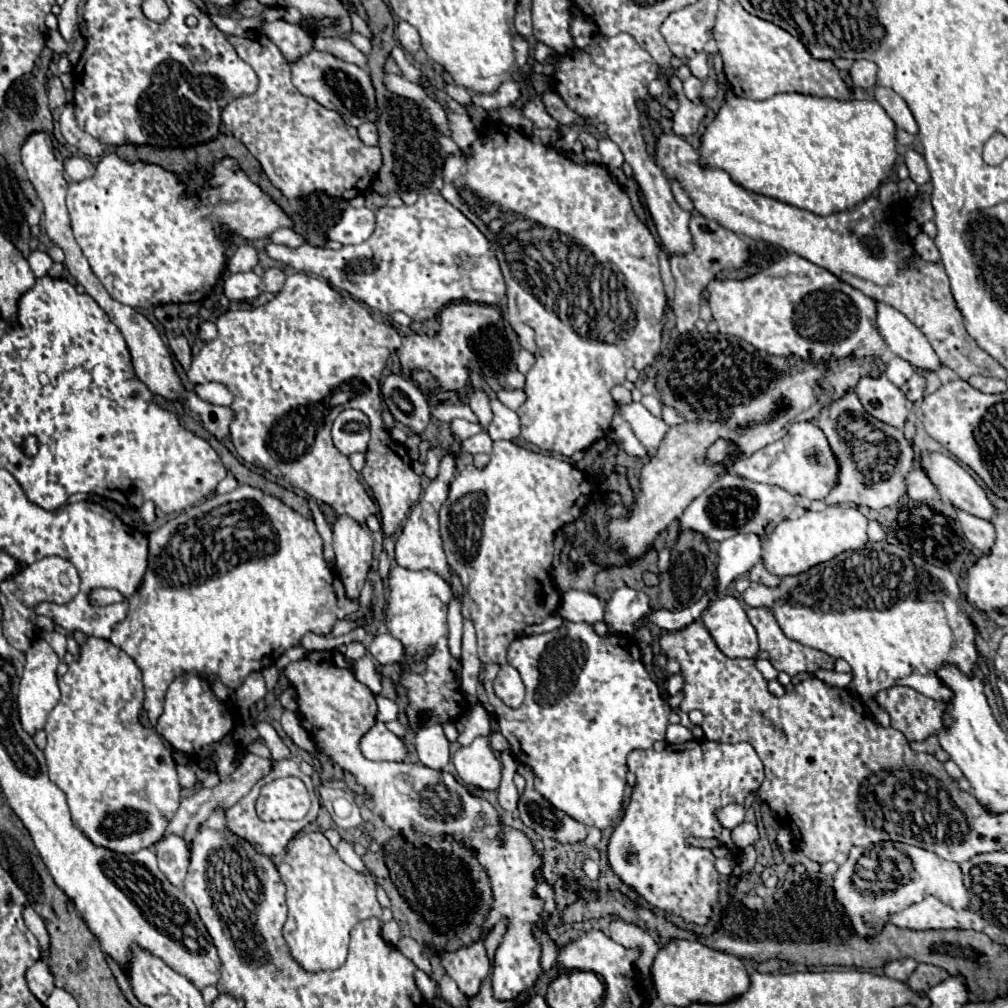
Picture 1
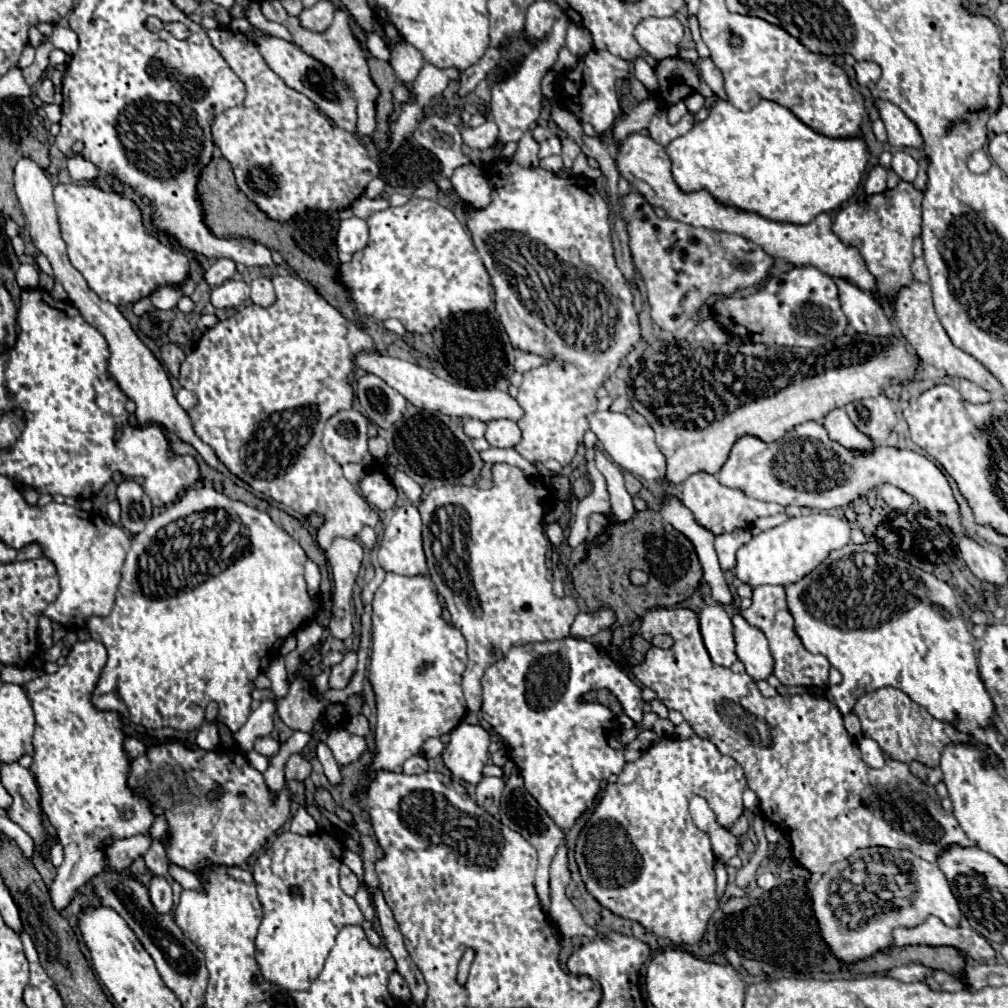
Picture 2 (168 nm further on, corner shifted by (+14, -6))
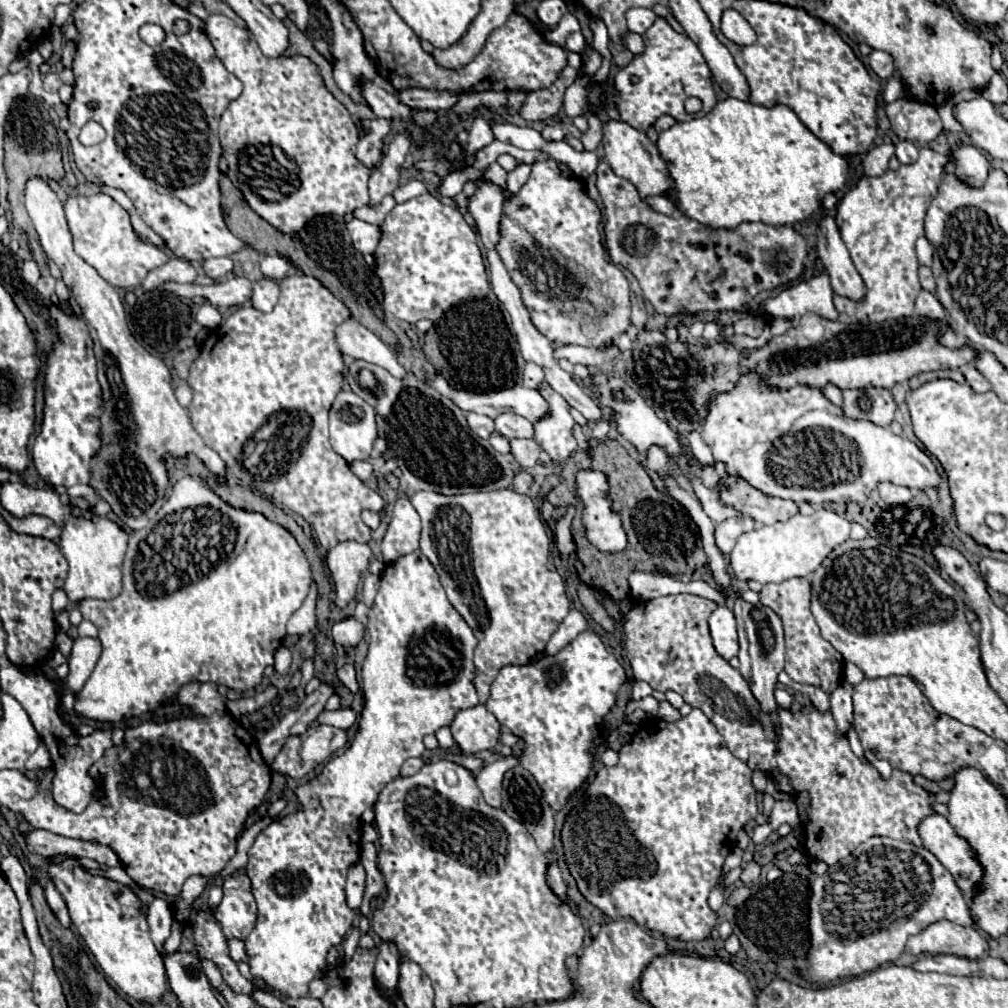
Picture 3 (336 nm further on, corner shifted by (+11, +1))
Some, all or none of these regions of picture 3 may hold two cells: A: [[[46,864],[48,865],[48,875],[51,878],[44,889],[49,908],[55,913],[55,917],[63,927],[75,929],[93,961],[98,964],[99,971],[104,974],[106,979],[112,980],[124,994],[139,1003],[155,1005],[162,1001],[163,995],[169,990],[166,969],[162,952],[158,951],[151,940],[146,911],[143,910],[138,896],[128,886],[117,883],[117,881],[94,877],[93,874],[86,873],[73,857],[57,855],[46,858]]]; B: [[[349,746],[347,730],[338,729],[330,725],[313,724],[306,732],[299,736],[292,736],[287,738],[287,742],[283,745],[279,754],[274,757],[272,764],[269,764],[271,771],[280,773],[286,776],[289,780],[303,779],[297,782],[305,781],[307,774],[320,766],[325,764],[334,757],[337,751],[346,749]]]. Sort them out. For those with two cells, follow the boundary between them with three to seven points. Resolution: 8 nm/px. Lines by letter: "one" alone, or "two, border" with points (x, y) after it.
A: two, border (51, 878), (64, 900), (72, 926)
B: one

